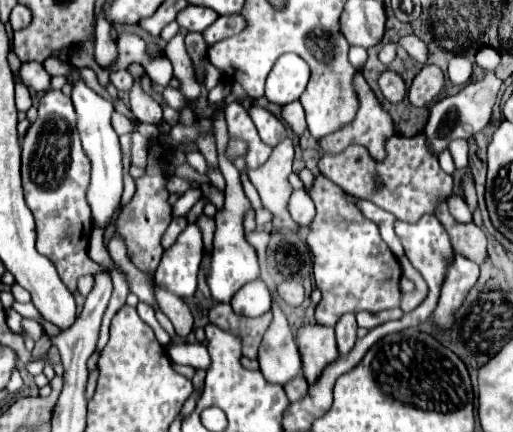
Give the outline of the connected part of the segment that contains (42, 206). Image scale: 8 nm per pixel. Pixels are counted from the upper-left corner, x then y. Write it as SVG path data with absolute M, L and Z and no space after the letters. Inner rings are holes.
M50 90L38 104L38 120L28 128L22 142L22 186L28 208L36 220L36 250L50 258L70 292L76 292L76 278L94 274L100 264L90 260L90 210L84 198L88 188L90 162L76 134L72 100L60 90Z

